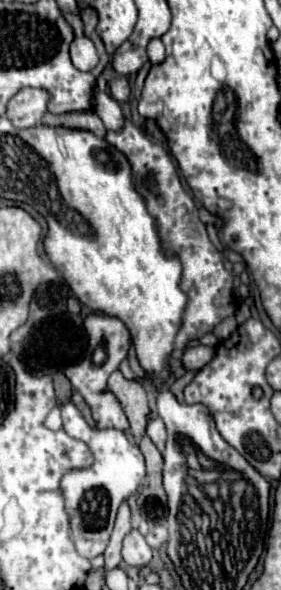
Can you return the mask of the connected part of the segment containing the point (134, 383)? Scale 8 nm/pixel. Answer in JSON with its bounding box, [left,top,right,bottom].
[108,371,148,437]

